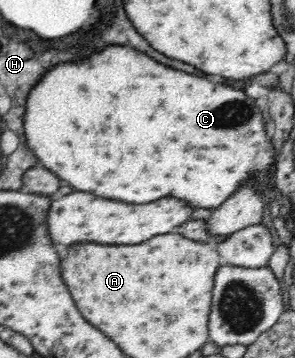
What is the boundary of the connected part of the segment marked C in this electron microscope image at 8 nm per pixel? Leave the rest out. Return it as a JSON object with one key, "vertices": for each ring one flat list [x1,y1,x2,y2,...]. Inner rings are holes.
{"vertices":[[106,46,100,52,94,52,90,58,80,60,80,62,66,62,66,64,58,64,56,72,52,70,48,74,48,78,44,80,44,74,40,80,35,80,30,88,26,98,26,110,24,110,24,136,26,144,30,146,30,150,36,154,36,158,50,170,54,172,58,178,66,180,70,186,74,186,76,190,82,192,92,192,96,196,108,196,112,200,122,200,128,204,146,204,150,200,158,200,164,196,176,196,180,200,186,200,188,204,196,206,196,208,218,208,230,194,234,194,238,190,240,184,244,184,250,176,259,178,259,187,266,190,266,176,272,165,276,165,276,156,272,143,270,143,270,135,264,129,264,110,261,104,248,97,240,89,236,89,232,83,212,84,200,76,192,76,174,68,168,68,156,60,150,60,148,56,144,56,142,52,128,48,128,46]]}

